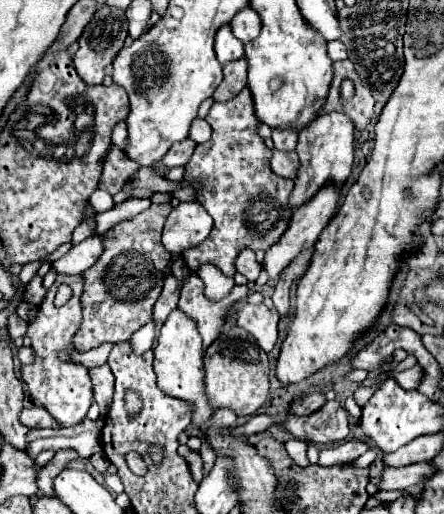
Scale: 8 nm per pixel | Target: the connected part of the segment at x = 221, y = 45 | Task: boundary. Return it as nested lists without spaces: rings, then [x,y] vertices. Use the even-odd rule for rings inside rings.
[[[223,25],[223,29],[217,31],[215,37],[215,53],[221,65],[229,63],[229,61],[237,61],[243,57],[243,43],[239,39],[235,39],[235,35],[231,33],[231,25]]]

